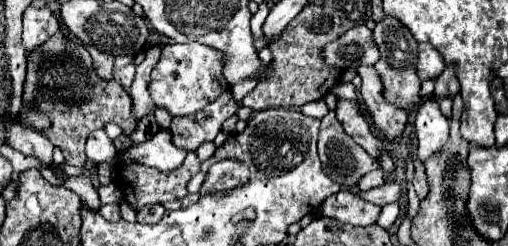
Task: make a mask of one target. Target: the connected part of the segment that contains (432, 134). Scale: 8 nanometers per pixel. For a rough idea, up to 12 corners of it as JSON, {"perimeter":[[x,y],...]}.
{"perimeter":[[428,97],[416,111],[420,163],[448,139],[448,119]]}

